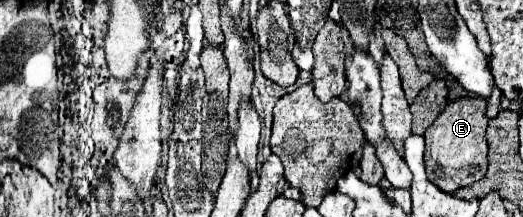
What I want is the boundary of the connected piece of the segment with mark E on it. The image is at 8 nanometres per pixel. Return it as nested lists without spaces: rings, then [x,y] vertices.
[[[460,98],[450,100],[446,110],[436,118],[436,122],[426,130],[426,172],[428,178],[442,188],[444,192],[452,194],[462,186],[470,186],[478,182],[488,168],[488,144],[486,144],[486,108],[488,102],[484,98]]]

